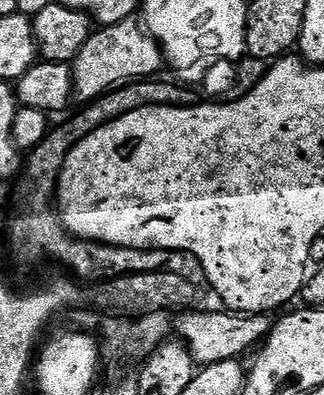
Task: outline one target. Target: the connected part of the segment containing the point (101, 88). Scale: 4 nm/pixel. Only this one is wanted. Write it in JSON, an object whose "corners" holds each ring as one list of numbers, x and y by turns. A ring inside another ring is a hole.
{"corners":[[130,18,93,30,92,36,82,47,82,53,78,53,78,57,71,62,72,80,76,86,74,95,77,100,95,101,121,85,151,80,155,76,152,74,159,67,165,66,164,52,161,51,160,44,136,22,135,18]]}

